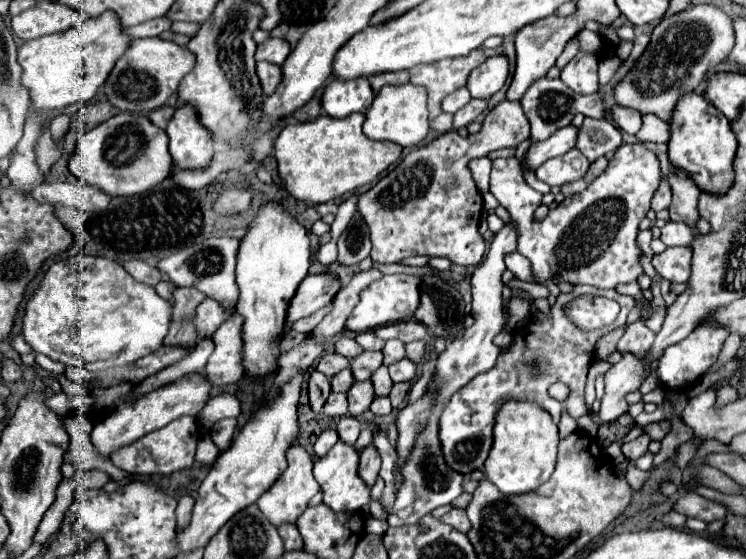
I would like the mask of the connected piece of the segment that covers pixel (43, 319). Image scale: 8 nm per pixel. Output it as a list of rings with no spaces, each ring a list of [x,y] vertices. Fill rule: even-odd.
[[[74,256],[50,266],[40,288],[26,306],[22,334],[36,354],[44,354],[66,366],[104,370],[110,366],[130,366],[158,350],[168,334],[170,318],[172,304],[158,296],[152,286],[136,282],[132,276],[128,276],[128,272],[118,262],[92,256]]]

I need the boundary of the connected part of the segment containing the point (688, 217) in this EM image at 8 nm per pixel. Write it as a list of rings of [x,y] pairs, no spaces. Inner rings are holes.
[[[662,174],[664,180],[668,180],[670,188],[672,188],[672,204],[668,208],[670,212],[670,220],[674,222],[684,222],[688,226],[694,228],[698,216],[698,194],[700,188],[696,186],[696,182],[690,176],[682,176],[682,174]]]

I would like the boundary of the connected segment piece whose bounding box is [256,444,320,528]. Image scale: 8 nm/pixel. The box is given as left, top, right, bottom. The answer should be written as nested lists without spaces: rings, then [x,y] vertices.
[[[292,446],[288,450],[288,468],[282,472],[282,476],[272,484],[270,490],[266,490],[260,498],[258,498],[258,508],[262,510],[262,514],[270,520],[270,524],[274,524],[276,528],[280,524],[294,524],[300,514],[308,508],[310,498],[320,490],[318,482],[312,476],[312,458],[310,454],[302,448],[302,446]]]

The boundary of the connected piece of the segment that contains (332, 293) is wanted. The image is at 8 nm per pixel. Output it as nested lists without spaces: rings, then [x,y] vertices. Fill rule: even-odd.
[[[318,272],[318,274],[308,274],[302,284],[298,286],[290,306],[288,306],[288,316],[286,316],[286,328],[292,326],[294,320],[304,318],[326,304],[330,304],[336,298],[336,292],[340,290],[340,280],[330,272]]]

